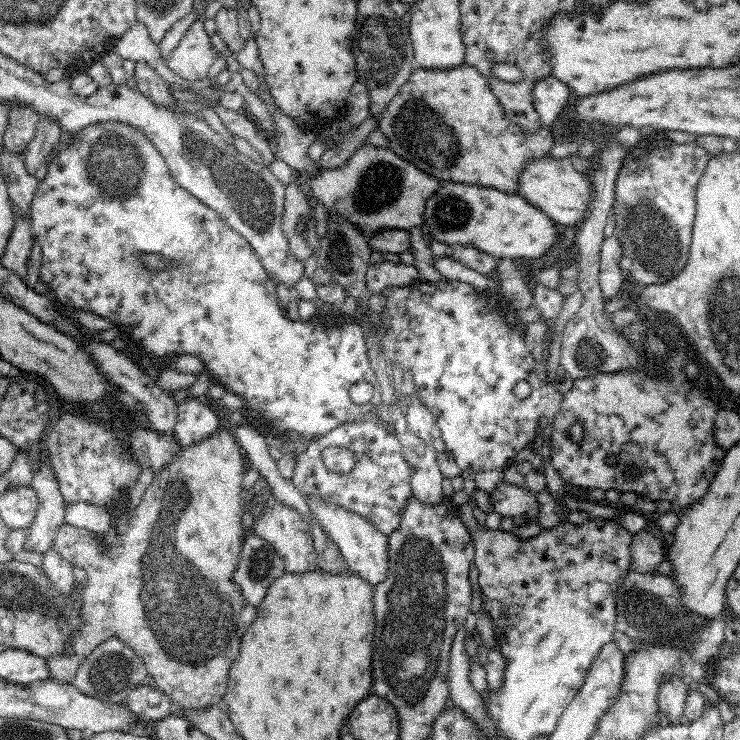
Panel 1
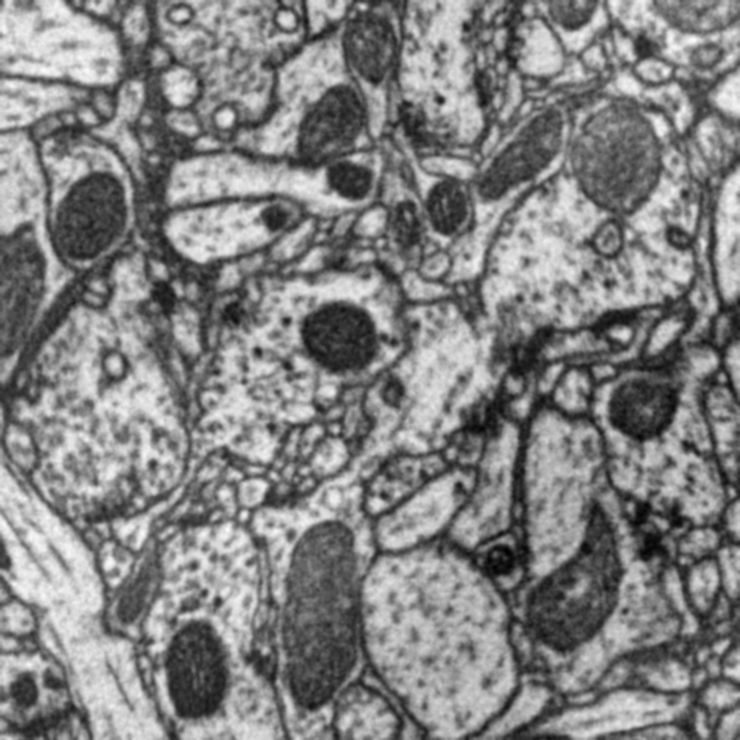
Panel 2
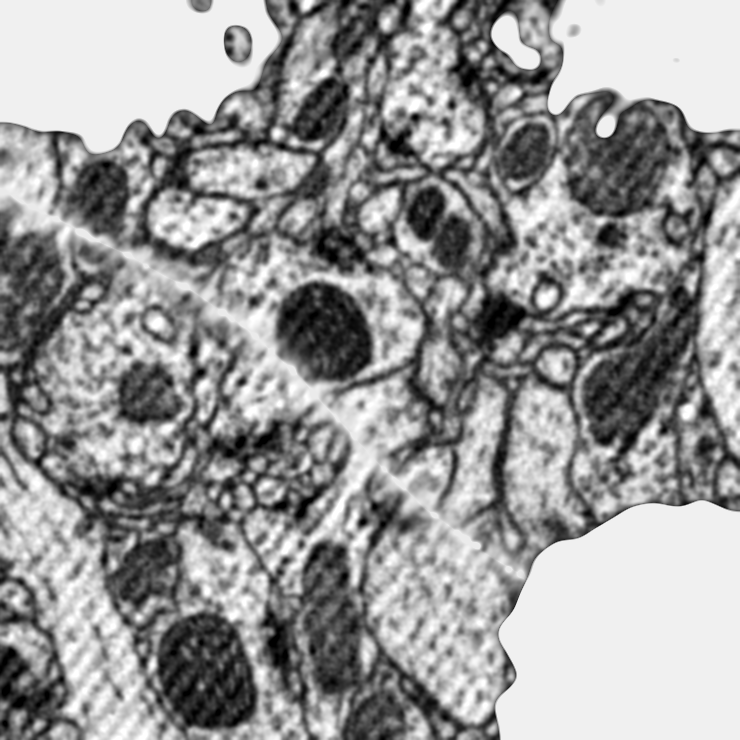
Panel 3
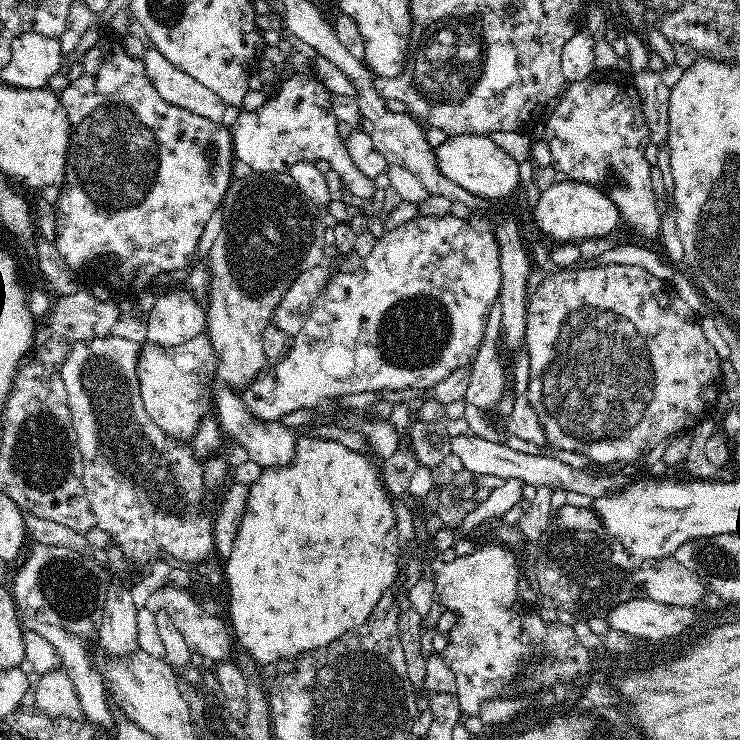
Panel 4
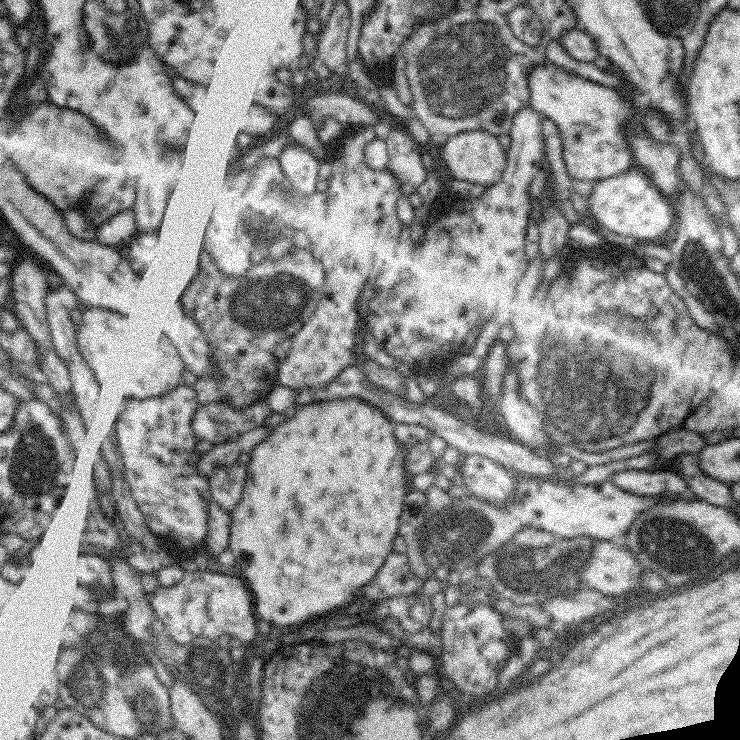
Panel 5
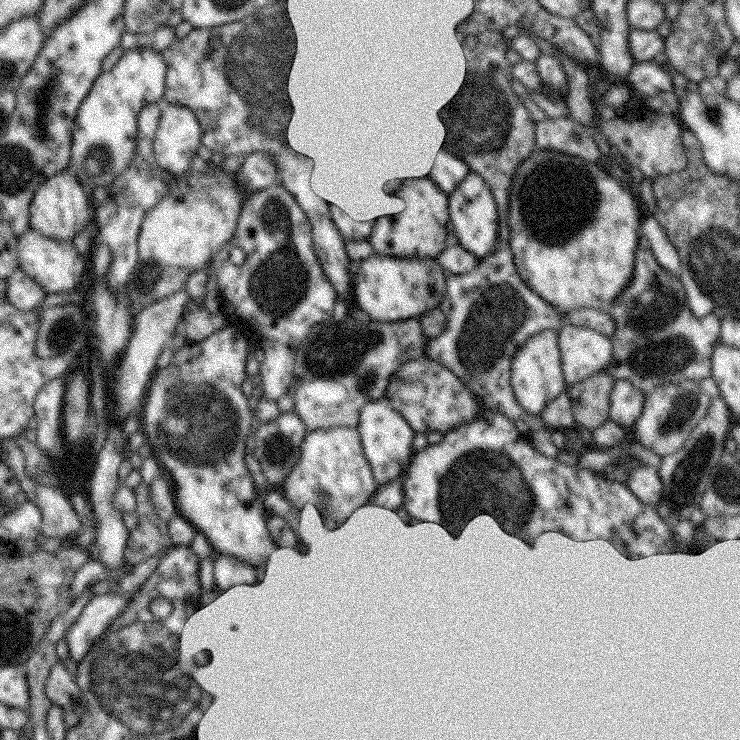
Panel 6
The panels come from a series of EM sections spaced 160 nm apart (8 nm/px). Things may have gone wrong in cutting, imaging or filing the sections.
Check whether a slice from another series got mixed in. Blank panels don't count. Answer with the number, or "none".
6

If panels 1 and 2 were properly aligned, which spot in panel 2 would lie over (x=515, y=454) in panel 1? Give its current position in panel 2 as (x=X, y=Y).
(x=232, y=455)

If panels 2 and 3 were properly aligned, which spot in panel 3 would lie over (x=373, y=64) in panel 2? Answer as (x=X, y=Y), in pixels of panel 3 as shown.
(x=353, y=62)

